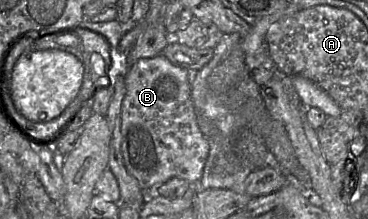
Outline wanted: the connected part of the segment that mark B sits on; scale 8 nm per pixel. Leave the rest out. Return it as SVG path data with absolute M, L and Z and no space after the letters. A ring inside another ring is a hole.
M158 55L149 59L139 59L138 61L133 62L128 70L125 76L125 85L126 94L122 101L121 109L121 151L123 162L128 173L137 180L143 191L153 192L155 187L171 178L184 179L190 185L198 184L203 176L204 167L210 152L210 141L204 136L197 124L195 107L192 100L191 85L189 81L189 70L174 65L163 55Z

